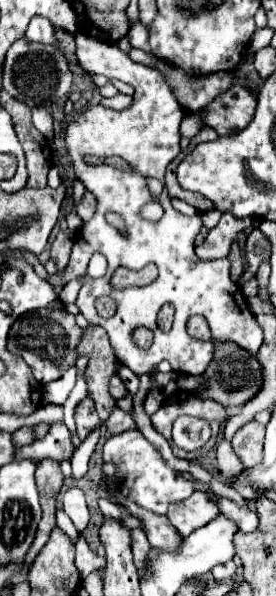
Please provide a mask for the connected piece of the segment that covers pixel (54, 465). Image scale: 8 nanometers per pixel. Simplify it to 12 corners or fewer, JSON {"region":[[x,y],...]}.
{"region":[[42,460],[36,470],[42,520],[26,554],[26,578],[32,560],[56,526],[56,494],[64,476],[60,462]]}

